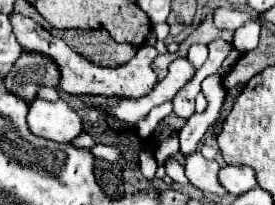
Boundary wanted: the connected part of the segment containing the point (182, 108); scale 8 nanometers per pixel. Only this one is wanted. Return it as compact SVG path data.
M198 70L196 74L194 74L194 78L188 82L188 84L184 84L184 88L174 96L174 112L178 114L178 116L182 116L182 118L190 118L192 114L194 114L194 98L196 98L196 94L200 92L200 82L204 80L204 74Z

